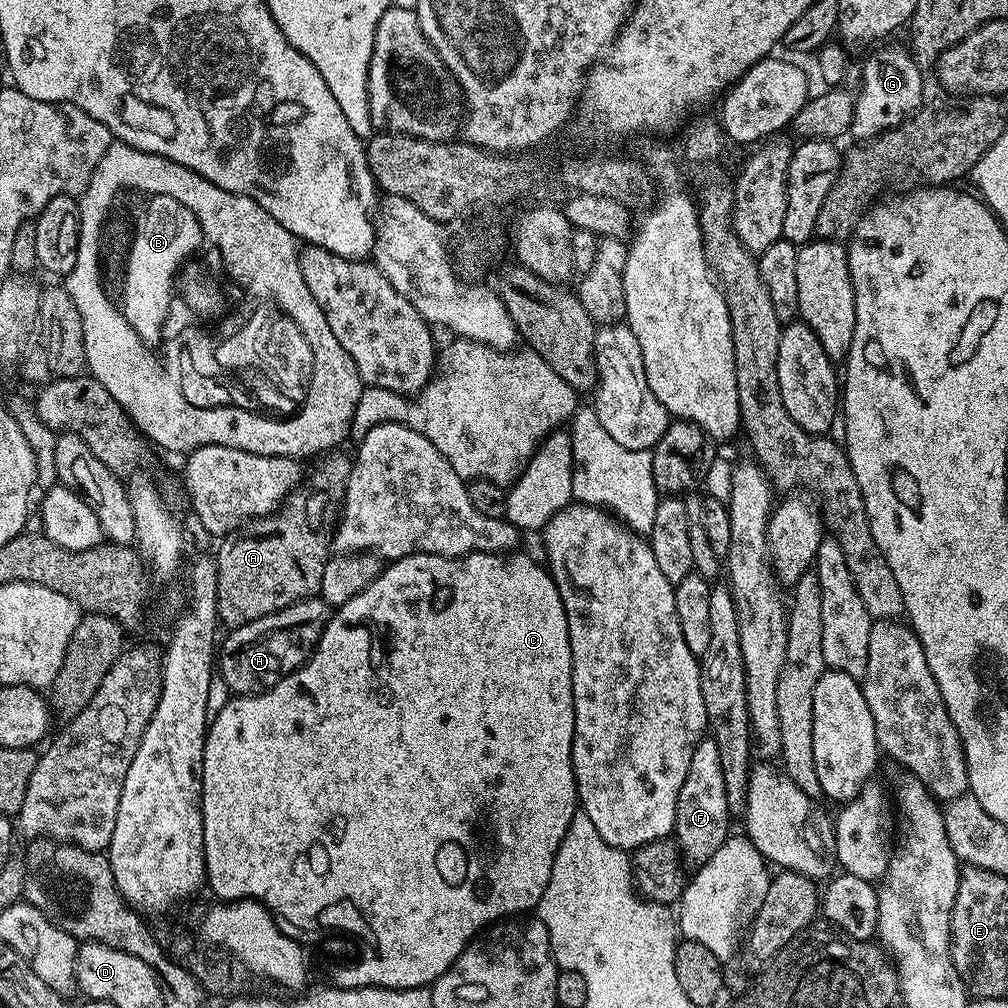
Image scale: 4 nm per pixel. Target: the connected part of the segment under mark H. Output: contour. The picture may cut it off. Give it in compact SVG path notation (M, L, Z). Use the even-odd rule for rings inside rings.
M319 598L300 600L266 618L233 628L218 648L218 676L226 682L229 693L251 696L273 688L283 676L304 665L328 624L329 605Z

